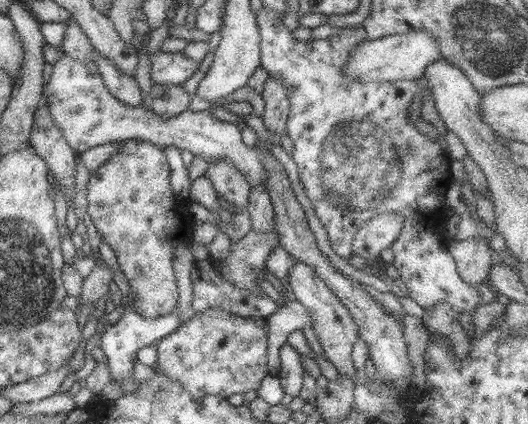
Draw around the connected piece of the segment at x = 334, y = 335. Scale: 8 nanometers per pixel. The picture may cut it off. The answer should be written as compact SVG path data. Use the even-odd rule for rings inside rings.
M296 260L295 265L289 269L286 282L292 300L298 301L308 309L312 318L313 332L320 340L319 344L323 348L326 359L333 363L341 375L347 375L356 384L356 370L351 356L353 347L360 341L360 336L357 323L349 309L329 291L313 268L299 260Z

